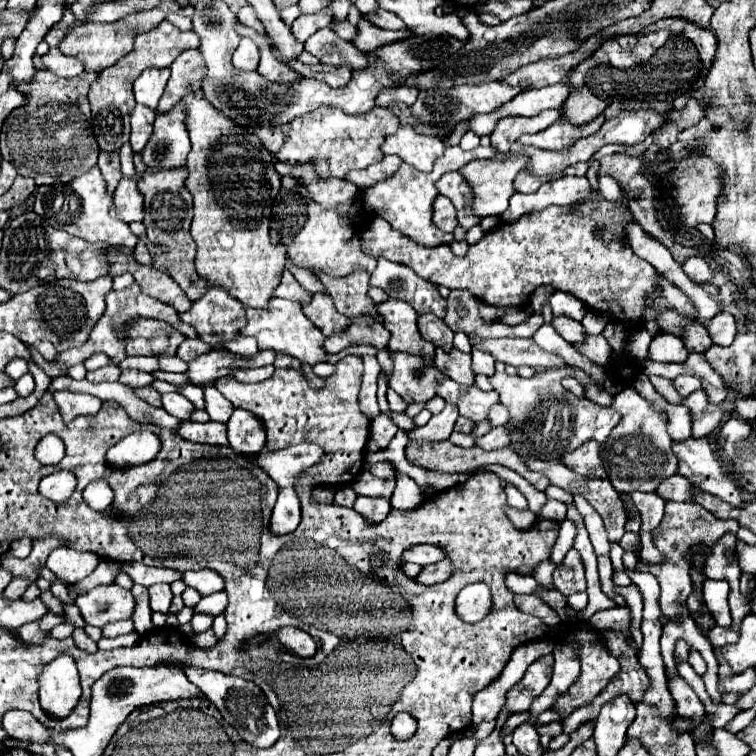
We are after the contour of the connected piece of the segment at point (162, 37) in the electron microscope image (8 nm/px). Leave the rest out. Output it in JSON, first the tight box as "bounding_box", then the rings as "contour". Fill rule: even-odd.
{"bounding_box":[89,21,199,151],"contour":[[[163,21],[155,29],[147,33],[139,33],[135,37],[135,47],[129,55],[125,55],[117,65],[99,73],[95,83],[89,89],[89,103],[93,111],[93,135],[99,143],[101,151],[117,151],[123,143],[129,141],[129,115],[135,107],[133,97],[133,81],[139,77],[141,71],[155,67],[155,65],[171,65],[171,61],[185,49],[199,47],[199,35],[195,31],[179,31],[169,21]]]}

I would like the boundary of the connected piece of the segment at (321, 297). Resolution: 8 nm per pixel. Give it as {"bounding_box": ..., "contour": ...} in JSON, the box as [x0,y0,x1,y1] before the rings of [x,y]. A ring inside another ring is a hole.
{"bounding_box":[301,293,345,333],"contour":[[[315,293],[313,299],[309,303],[301,303],[303,307],[303,313],[325,333],[335,333],[337,329],[345,329],[345,315],[337,313],[335,305],[333,305],[333,299],[327,295],[327,293]]]}

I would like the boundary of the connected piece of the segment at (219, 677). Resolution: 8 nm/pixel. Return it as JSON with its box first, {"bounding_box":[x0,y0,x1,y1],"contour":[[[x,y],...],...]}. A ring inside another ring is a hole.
{"bounding_box":[185,667,279,747],"contour":[[[187,667],[185,673],[187,673],[189,681],[193,685],[197,685],[205,693],[205,697],[209,697],[209,701],[213,701],[217,705],[223,719],[237,729],[237,733],[241,735],[243,741],[247,741],[255,747],[269,747],[279,739],[277,713],[269,705],[265,693],[253,681],[223,675],[219,671],[203,671],[203,669],[195,669],[195,667]]]}

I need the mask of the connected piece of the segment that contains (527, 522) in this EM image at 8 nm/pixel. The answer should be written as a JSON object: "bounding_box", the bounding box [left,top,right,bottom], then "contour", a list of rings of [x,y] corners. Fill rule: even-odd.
{"bounding_box":[507,509,537,529],"contour":[[[507,509],[507,515],[509,519],[513,521],[513,525],[517,525],[519,529],[529,529],[535,521],[537,521],[537,515],[531,511],[531,509]]]}

